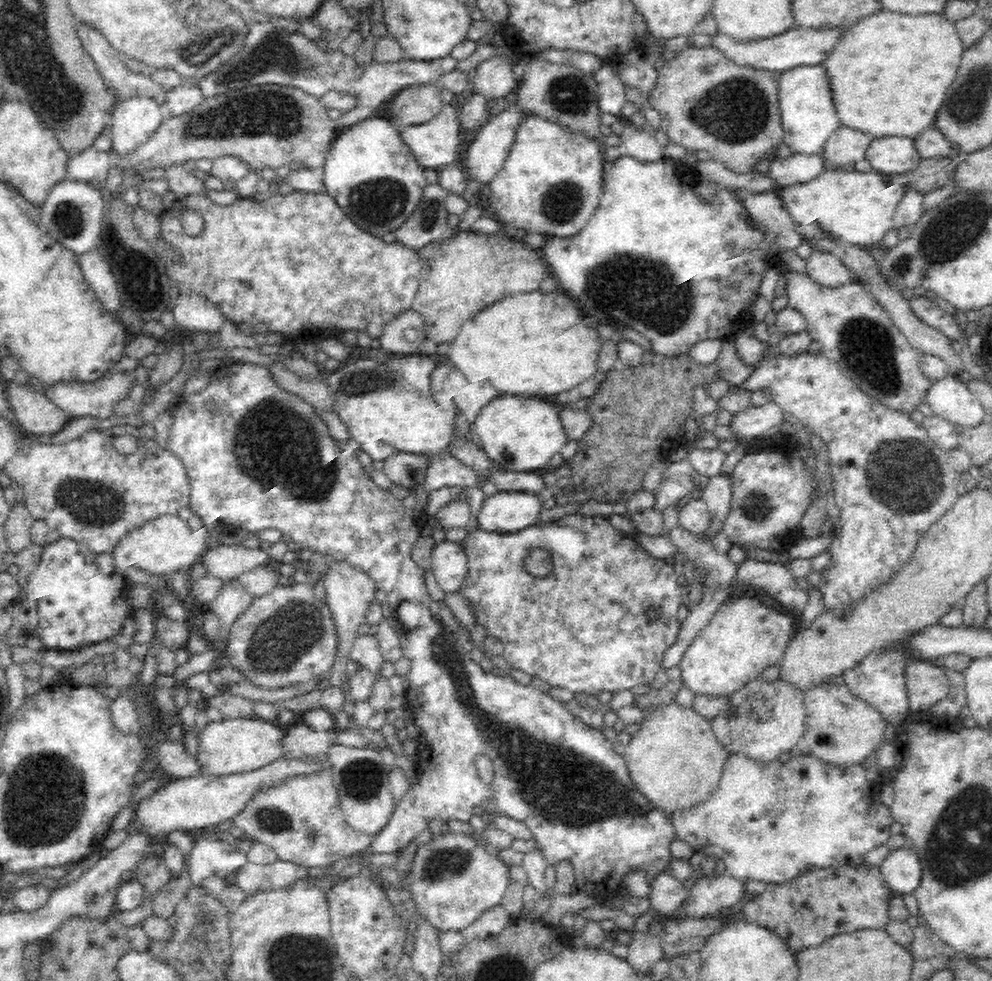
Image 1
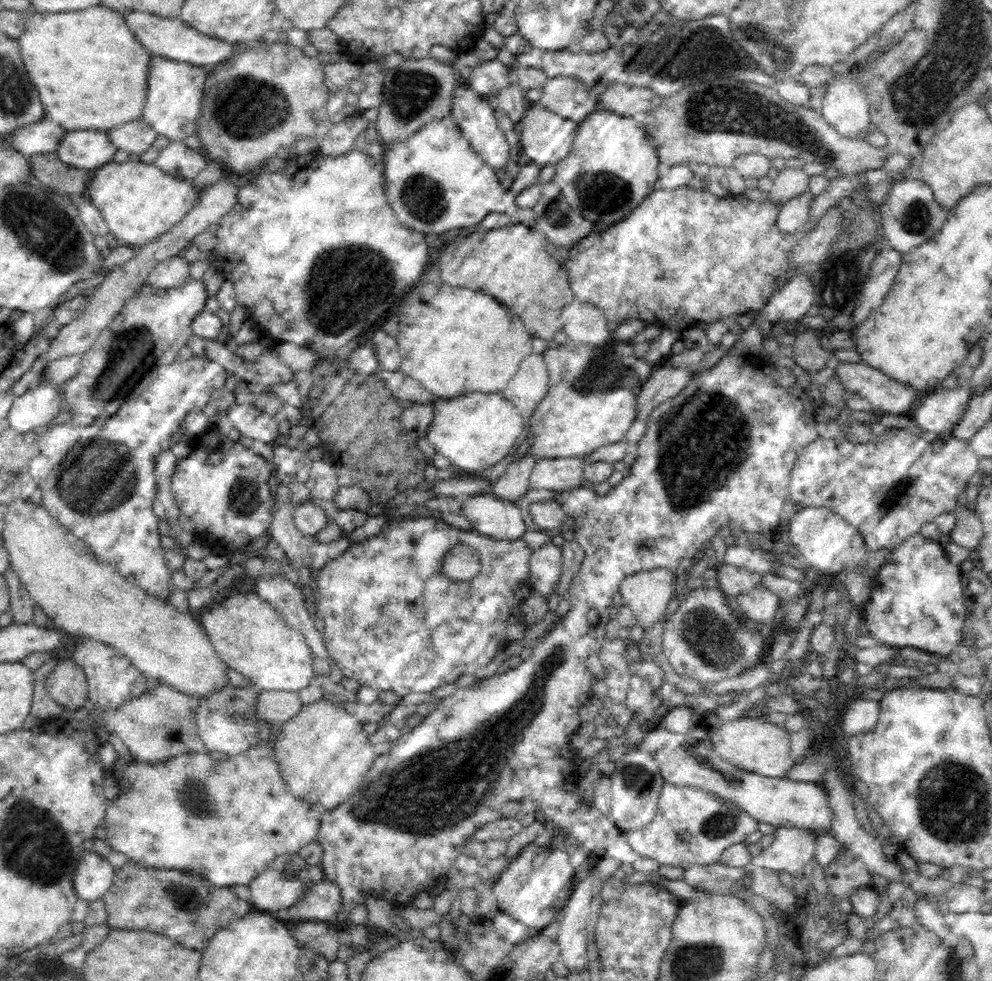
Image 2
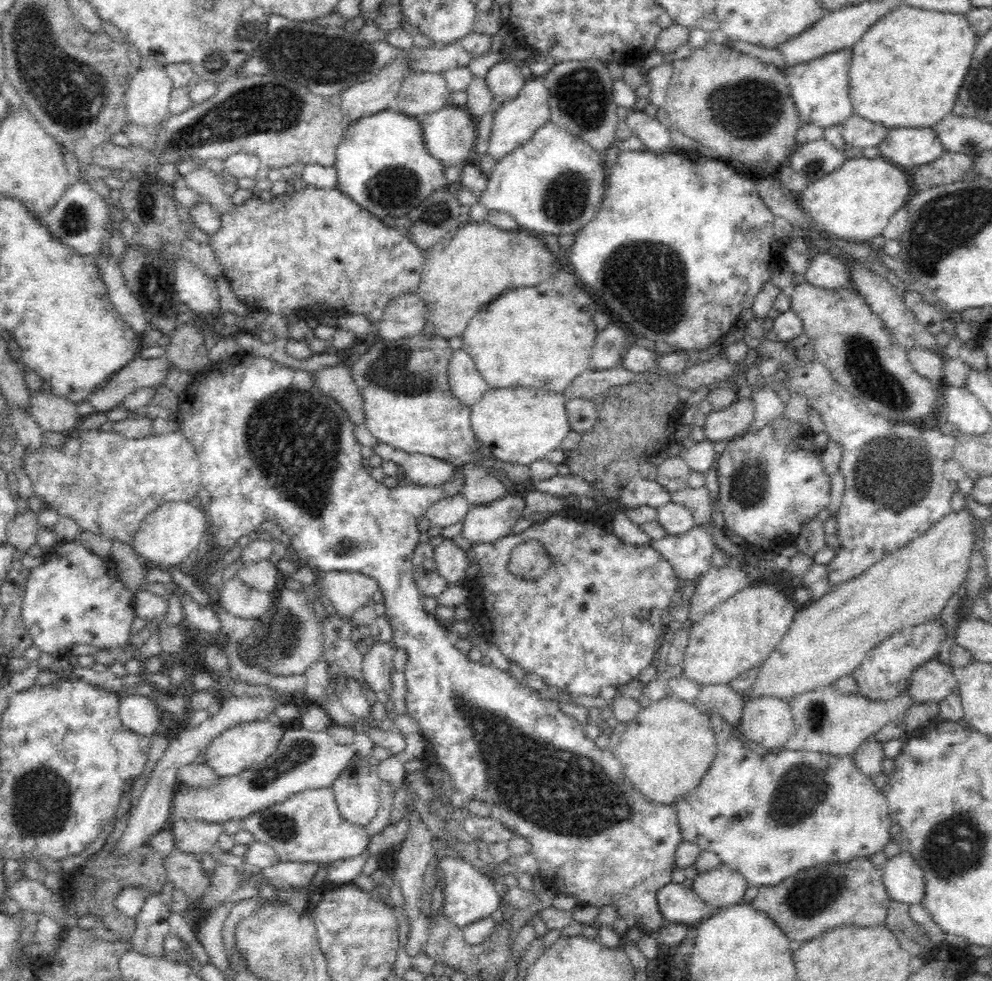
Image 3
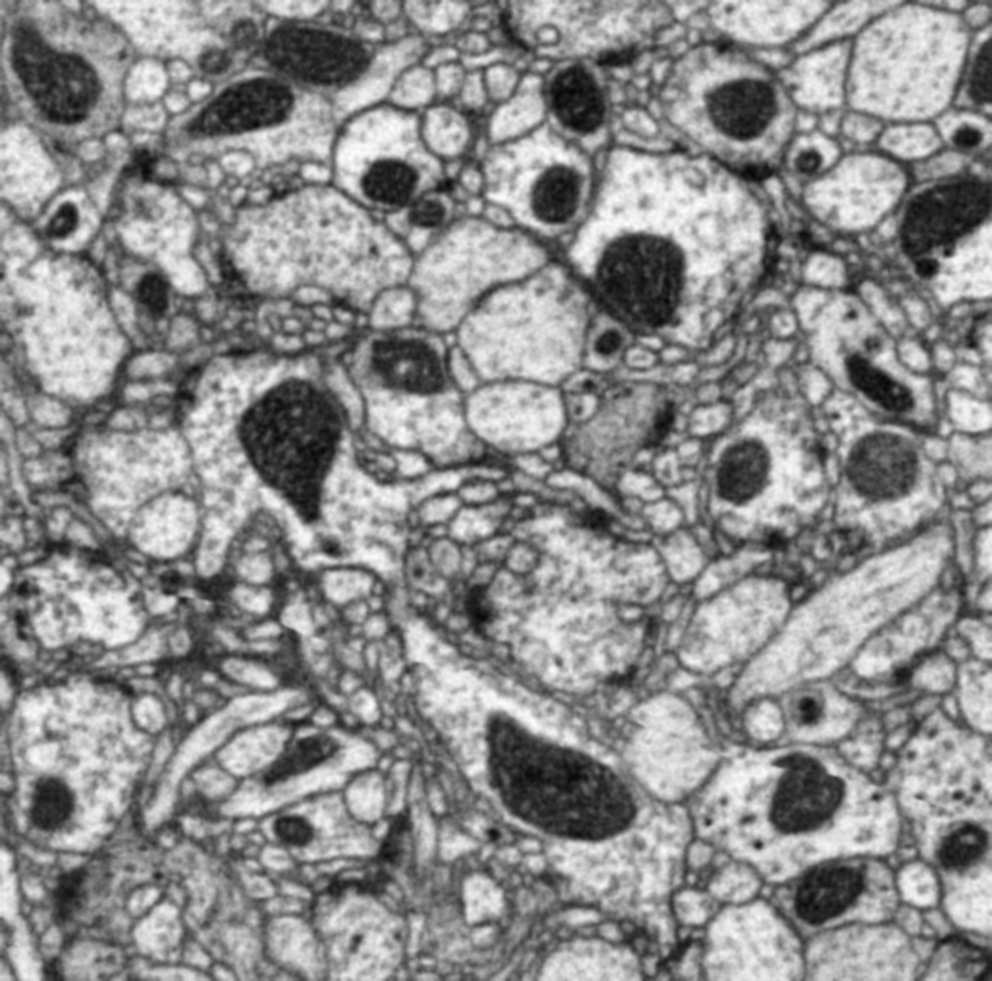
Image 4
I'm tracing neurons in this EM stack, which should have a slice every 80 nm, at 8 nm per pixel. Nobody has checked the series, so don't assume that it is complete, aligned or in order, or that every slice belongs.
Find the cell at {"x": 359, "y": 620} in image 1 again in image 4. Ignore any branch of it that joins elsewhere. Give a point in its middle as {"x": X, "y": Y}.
{"x": 341, "y": 587}

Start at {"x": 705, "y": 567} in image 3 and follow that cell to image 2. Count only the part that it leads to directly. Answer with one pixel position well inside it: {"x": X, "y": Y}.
{"x": 302, "y": 551}

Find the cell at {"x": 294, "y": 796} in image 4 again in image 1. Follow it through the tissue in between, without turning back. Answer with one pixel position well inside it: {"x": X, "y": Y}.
{"x": 201, "y": 803}

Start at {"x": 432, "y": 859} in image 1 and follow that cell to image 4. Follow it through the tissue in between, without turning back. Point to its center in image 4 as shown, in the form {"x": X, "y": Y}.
{"x": 483, "y": 900}

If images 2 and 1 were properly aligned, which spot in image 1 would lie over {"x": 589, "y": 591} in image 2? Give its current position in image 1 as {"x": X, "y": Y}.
{"x": 409, "y": 588}

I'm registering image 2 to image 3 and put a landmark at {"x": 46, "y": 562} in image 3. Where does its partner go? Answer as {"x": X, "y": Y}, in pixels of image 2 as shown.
{"x": 945, "y": 562}

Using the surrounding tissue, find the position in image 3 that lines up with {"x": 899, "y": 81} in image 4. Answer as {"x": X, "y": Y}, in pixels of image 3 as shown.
{"x": 907, "y": 83}

